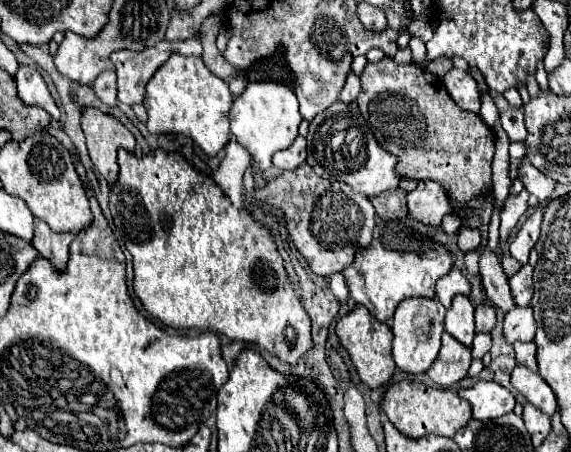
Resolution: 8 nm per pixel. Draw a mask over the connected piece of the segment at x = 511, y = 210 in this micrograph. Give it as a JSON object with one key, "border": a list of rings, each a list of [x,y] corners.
{"border":[[[524,189],[522,193],[518,193],[518,195],[514,195],[514,197],[508,197],[508,201],[506,201],[506,209],[504,209],[504,213],[500,215],[500,245],[497,252],[497,256],[499,259],[503,256],[502,245],[506,243],[506,239],[508,239],[508,235],[510,235],[510,231],[512,231],[512,227],[518,223],[518,219],[526,213],[526,209],[528,209],[528,191]]]}

